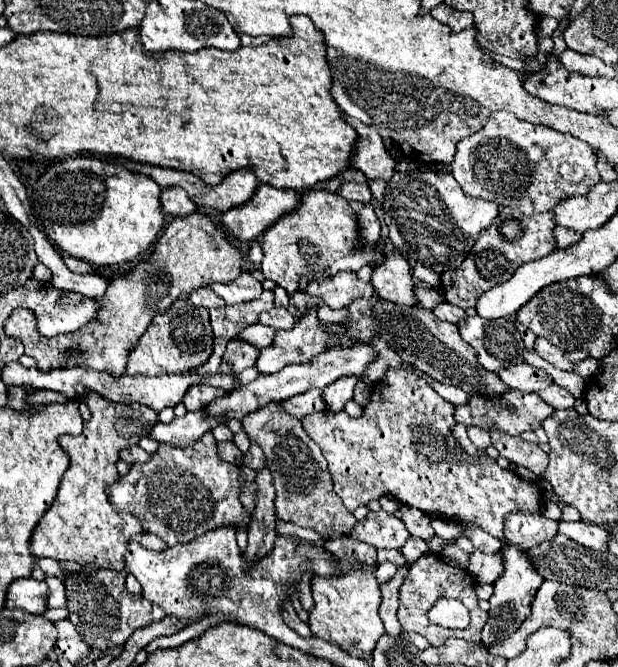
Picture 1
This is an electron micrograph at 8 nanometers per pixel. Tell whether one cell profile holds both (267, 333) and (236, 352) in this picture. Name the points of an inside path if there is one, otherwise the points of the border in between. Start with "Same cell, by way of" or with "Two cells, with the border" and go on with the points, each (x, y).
Two cells, with the border (238, 337), (241, 341), (250, 343), (251, 345), (253, 345), (253, 347), (258, 347), (260, 350)

